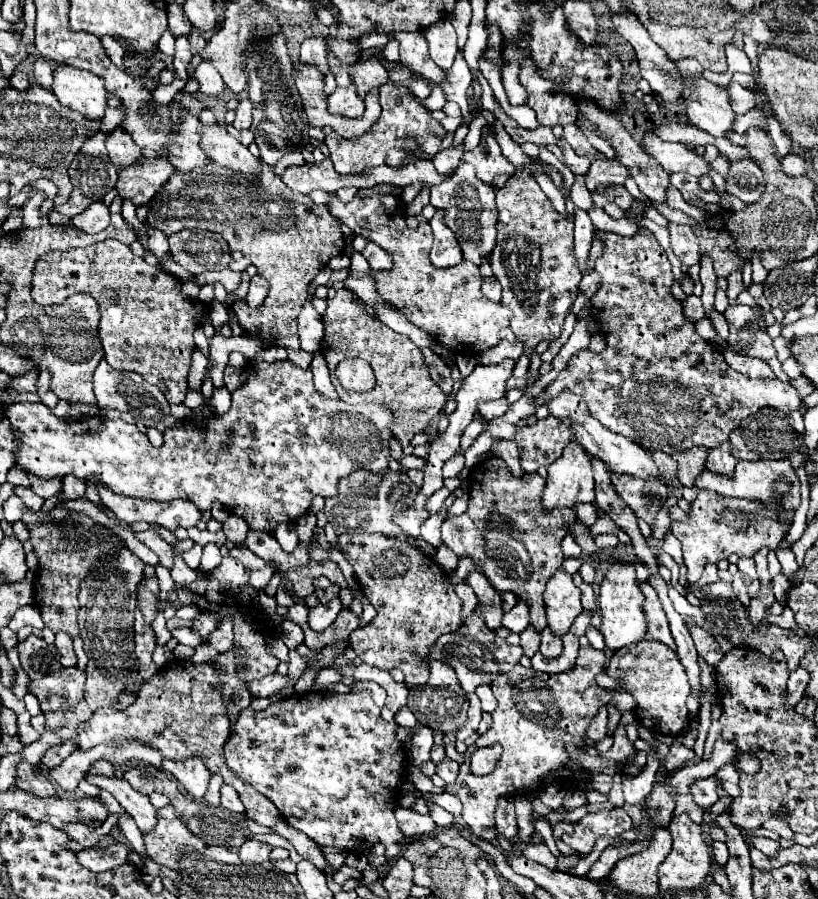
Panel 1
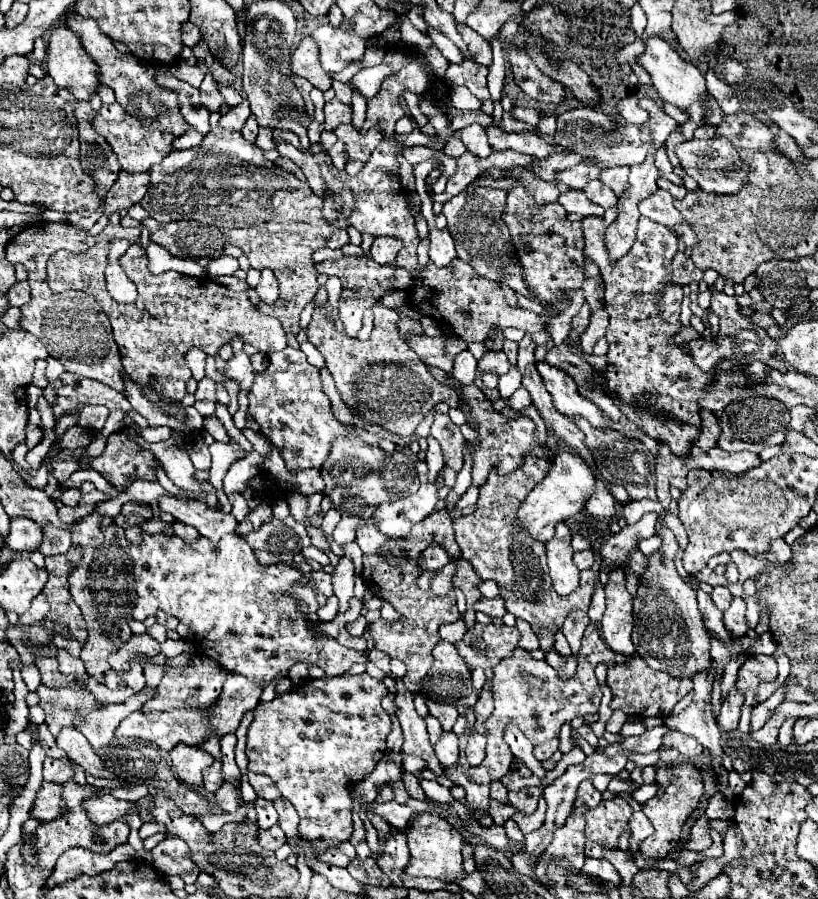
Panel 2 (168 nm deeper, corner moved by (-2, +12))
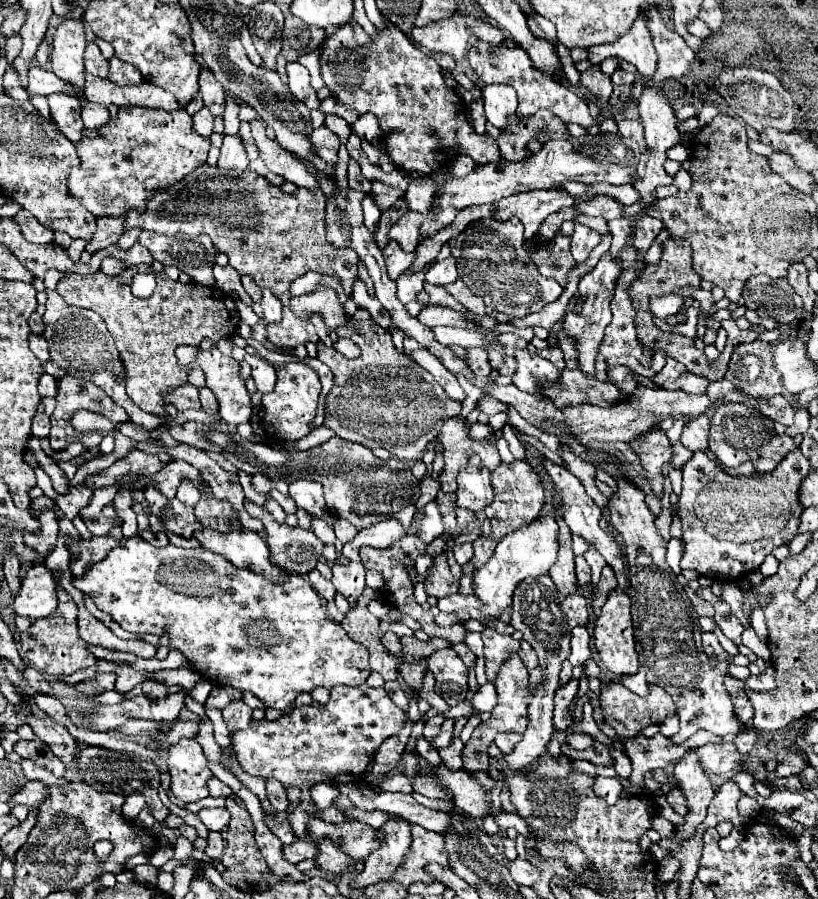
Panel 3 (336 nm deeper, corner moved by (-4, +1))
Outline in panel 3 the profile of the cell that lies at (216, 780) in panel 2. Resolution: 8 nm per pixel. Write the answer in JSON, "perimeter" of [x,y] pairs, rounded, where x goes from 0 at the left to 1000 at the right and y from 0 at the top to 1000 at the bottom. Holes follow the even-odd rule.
{"perimeter":[[[259,864],[259,867],[254,869],[254,878],[257,878],[257,884],[262,884],[262,887],[284,887],[281,875],[279,875],[276,871],[267,869],[264,864]]]}

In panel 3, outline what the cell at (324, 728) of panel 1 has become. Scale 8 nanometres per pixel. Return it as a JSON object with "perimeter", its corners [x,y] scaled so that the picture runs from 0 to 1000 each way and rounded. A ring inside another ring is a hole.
{"perimeter":[[[413,762],[403,769],[403,780],[399,786],[391,786],[389,782],[381,782],[381,784],[372,784],[372,786],[364,786],[359,789],[357,793],[352,795],[345,795],[342,800],[337,802],[308,802],[306,804],[306,811],[296,811],[291,815],[284,815],[284,829],[286,829],[286,838],[289,838],[289,844],[291,849],[296,851],[296,855],[306,862],[315,862],[315,864],[323,864],[323,867],[340,867],[347,875],[367,875],[369,880],[369,887],[367,887],[367,893],[364,898],[352,904],[352,913],[359,922],[359,929],[364,933],[372,933],[372,935],[381,935],[389,940],[389,951],[386,951],[386,958],[391,962],[394,969],[403,969],[403,971],[421,971],[421,969],[428,969],[428,953],[411,940],[406,938],[403,933],[394,933],[394,935],[384,935],[377,927],[374,927],[374,915],[379,913],[379,907],[374,904],[377,898],[384,895],[381,887],[379,887],[379,875],[384,871],[396,870],[405,872],[414,871],[438,871],[444,867],[447,859],[447,853],[455,840],[460,838],[460,833],[479,818],[487,815],[489,809],[494,809],[494,804],[499,802],[496,793],[474,775],[474,771],[465,764],[465,766],[457,766],[452,762],[440,762],[440,764],[423,764],[423,762]],[[416,844],[436,844],[435,849],[429,850],[425,853],[425,849],[418,849]]]}

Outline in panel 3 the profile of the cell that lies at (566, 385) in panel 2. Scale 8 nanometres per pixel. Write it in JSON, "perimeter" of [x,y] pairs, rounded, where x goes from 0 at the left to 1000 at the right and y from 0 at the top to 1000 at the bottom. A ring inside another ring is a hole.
{"perimeter":[[[633,388],[628,393],[631,415],[626,417],[626,426],[645,437],[658,437],[660,422],[680,424],[685,413],[660,395],[650,395],[645,388]]]}

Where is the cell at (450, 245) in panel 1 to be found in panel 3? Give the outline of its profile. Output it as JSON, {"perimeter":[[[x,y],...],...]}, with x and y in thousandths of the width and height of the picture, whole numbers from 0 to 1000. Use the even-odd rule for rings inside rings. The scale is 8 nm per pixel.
{"perimeter":[[[548,286],[543,290],[531,290],[526,295],[526,299],[521,301],[521,308],[518,313],[521,315],[528,315],[528,317],[548,317],[548,315],[555,315],[560,310],[560,304],[557,304],[557,290],[555,286]]]}

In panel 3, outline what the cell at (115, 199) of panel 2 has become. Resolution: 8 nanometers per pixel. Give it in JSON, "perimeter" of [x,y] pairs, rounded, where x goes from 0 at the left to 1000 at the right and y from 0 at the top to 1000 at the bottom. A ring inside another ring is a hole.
{"perimeter":[[[152,239],[149,241],[120,241],[117,250],[120,255],[115,264],[110,266],[110,270],[105,270],[108,281],[130,277],[132,273],[139,273],[147,266],[147,261],[152,259]]]}

